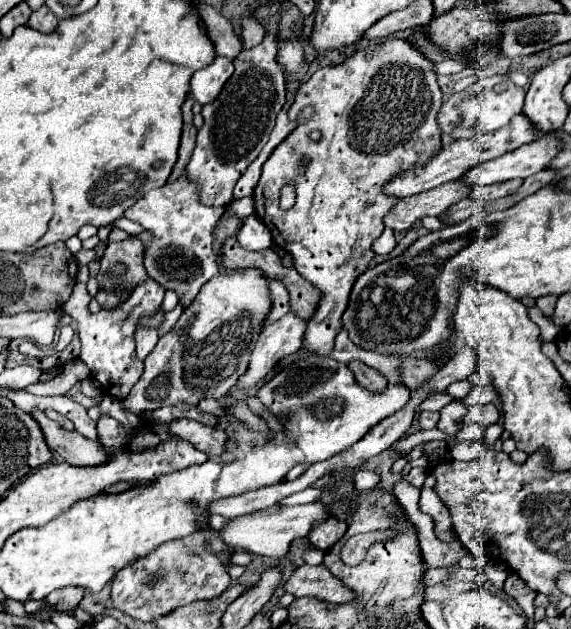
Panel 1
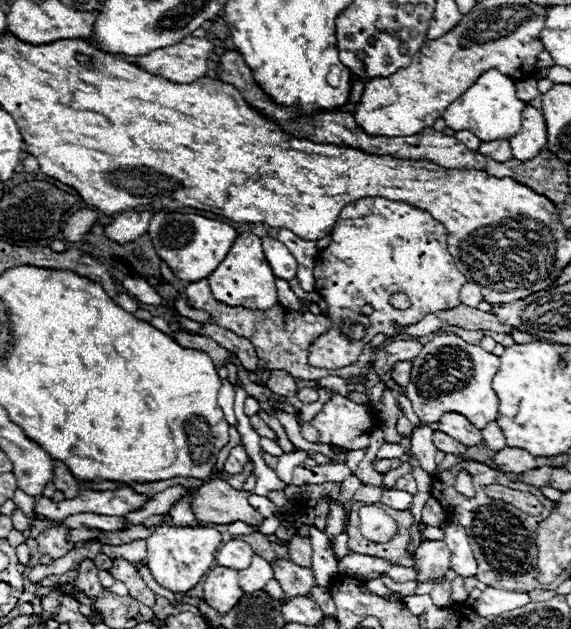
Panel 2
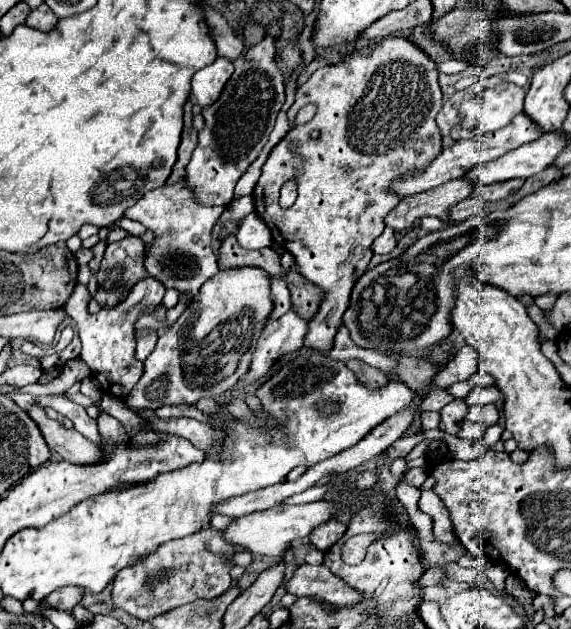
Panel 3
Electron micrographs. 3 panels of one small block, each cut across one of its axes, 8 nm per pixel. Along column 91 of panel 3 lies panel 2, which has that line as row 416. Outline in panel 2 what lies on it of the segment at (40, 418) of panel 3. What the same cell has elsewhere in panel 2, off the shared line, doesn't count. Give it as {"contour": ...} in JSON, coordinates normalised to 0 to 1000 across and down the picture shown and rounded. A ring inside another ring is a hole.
{"contour":[[[781,655],[767,671],[764,671],[764,684],[795,693],[799,700],[809,700],[809,706],[816,709],[834,709],[844,706],[844,690],[834,677],[827,677],[813,661],[799,658],[799,655]]]}

